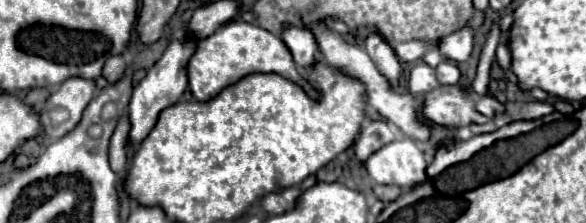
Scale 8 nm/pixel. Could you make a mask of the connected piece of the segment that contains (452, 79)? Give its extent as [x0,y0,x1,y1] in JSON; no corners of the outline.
[436,62,462,86]

